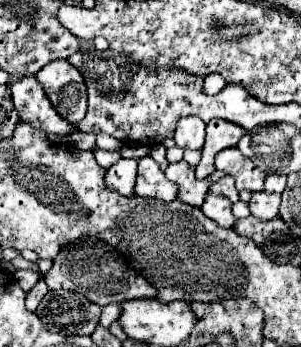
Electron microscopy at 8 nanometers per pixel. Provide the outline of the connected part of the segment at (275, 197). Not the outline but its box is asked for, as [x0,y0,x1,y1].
[249,192,281,220]

